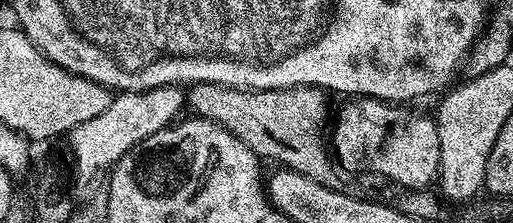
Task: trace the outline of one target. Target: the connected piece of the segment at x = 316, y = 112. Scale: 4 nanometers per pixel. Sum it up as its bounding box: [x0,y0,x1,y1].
[185,83,336,186]

